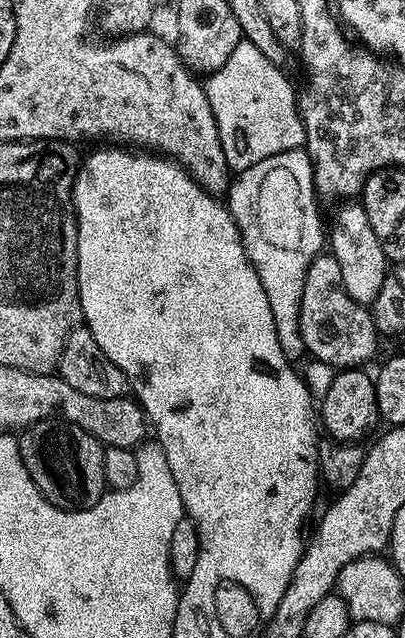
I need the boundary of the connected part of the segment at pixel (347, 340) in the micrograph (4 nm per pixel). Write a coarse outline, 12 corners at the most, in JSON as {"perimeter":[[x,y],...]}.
{"perimeter":[[333,254],[311,257],[300,336],[313,361],[362,368],[374,317],[344,288]]}

